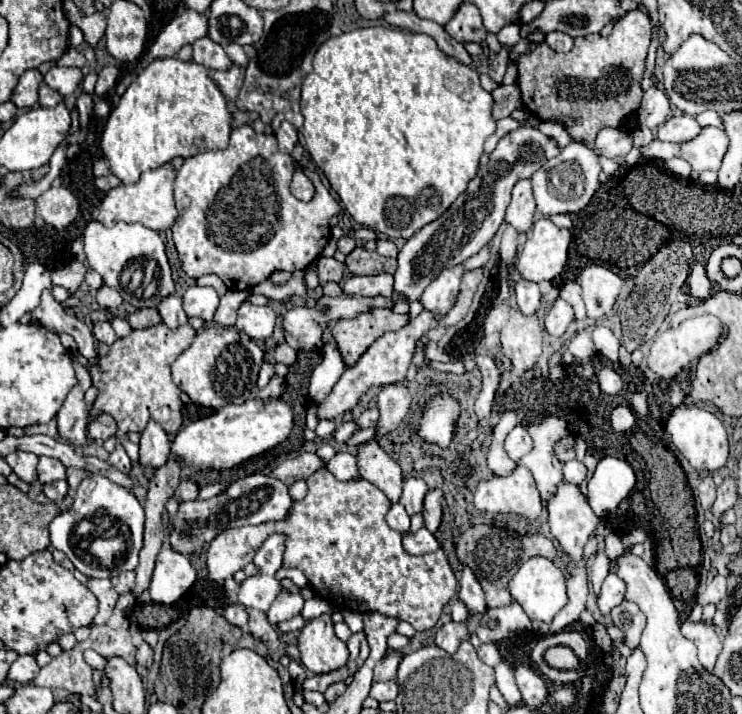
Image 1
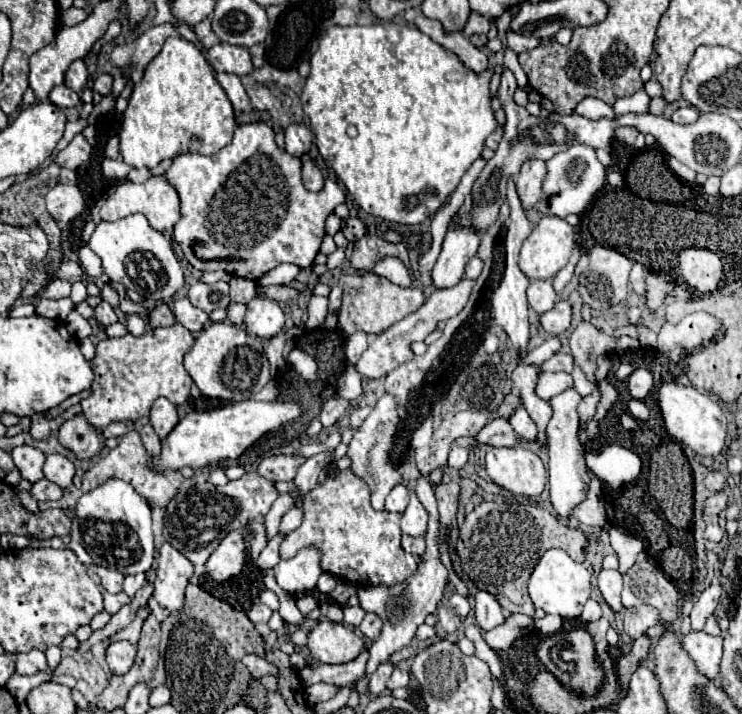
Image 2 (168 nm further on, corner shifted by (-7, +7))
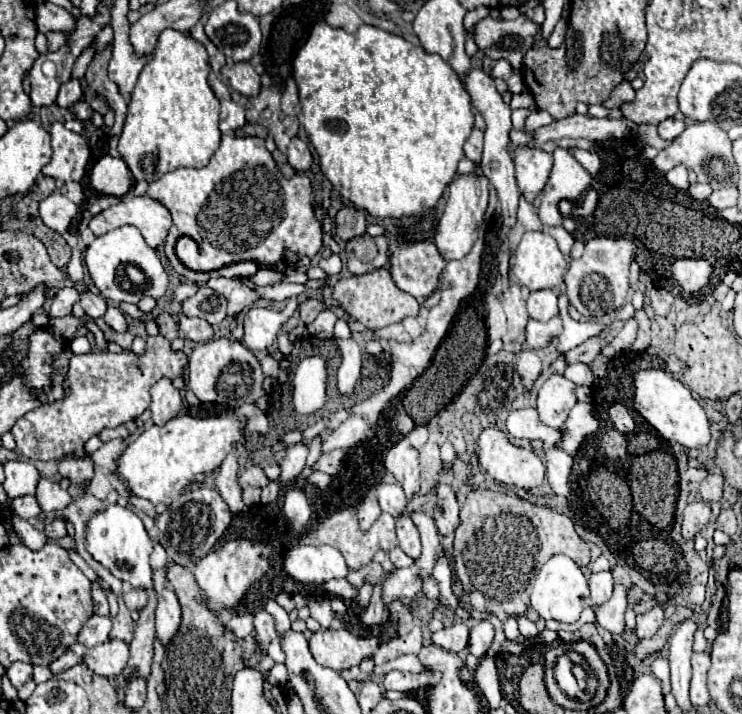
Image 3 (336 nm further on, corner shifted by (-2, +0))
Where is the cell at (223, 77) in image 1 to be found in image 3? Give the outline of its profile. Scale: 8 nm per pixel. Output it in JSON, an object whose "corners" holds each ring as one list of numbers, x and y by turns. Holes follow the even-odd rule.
{"corners":[[232,98,228,100,220,100,222,102,222,112,220,112,220,130,226,134,226,132,232,132,236,128,242,128,246,124,246,118,244,118,244,108,234,102]]}

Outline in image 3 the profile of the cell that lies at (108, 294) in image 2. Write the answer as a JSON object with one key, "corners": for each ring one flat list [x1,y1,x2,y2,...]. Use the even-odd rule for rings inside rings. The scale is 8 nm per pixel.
{"corners":[[108,306,108,310,106,310,106,314,104,314,104,320,106,320,106,324,108,326,112,326,116,332,126,332,126,318,124,318,124,314,120,312,120,308,116,308,116,306]]}

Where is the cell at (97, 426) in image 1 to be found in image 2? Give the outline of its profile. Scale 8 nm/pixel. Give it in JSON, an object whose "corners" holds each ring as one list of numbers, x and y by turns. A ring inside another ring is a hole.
{"corners":[[111,423,109,427,105,427,105,431,103,431,103,437,107,439,107,437,121,437,121,435,125,435,125,433,129,433,131,431,131,423]]}

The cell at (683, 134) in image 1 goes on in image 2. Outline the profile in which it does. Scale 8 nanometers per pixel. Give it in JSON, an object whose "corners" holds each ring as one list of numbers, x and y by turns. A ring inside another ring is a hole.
{"corners":[[679,107,671,119,675,123,695,123,697,117,699,117,699,111,695,107]]}

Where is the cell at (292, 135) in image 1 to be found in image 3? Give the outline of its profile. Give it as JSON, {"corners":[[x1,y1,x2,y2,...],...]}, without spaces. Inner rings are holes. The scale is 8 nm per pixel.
{"corners":[[292,138,286,154,288,154,288,164,296,172,306,172,310,168,310,164,312,164,310,146,304,140,300,140,300,138]]}

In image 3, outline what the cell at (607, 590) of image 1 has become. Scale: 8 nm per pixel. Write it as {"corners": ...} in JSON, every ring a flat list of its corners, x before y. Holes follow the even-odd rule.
{"corners":[[598,572,590,576,590,596,592,596,592,604,600,606,604,602,608,602,612,598,612,572]]}

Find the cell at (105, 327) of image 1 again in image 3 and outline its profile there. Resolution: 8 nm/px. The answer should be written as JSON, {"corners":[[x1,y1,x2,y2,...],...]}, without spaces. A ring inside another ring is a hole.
{"corners":[[88,290,88,292,84,292,84,294,80,296,80,304,82,304,86,316,90,316,90,318,94,318,94,320,96,320,96,318,102,318,104,312,106,312,106,308,108,308,106,300,104,300,98,292,92,292,92,290]]}

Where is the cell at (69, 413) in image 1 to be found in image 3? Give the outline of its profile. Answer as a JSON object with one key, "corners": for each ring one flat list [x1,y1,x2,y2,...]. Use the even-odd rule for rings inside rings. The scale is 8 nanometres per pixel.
{"corners":[[84,454,82,458,74,458,74,456,62,456,58,460,58,470,64,478,68,478,74,484,82,484,86,480,92,478,94,474,94,464,90,460,88,454]]}

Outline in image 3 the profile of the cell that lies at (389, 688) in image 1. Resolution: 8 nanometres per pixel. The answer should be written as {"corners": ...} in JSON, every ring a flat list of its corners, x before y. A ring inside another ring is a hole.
{"corners":[[392,670,384,676,384,688,386,690,398,690,398,692,412,692,420,686,426,686,428,682,436,682,436,674,404,674,398,670]]}

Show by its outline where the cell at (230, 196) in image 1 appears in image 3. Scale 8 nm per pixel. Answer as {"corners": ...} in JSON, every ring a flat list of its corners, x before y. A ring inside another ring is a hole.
{"corners":[[233,132,223,134,220,148,210,158,210,164,206,168,200,168,200,170,178,168,174,172,168,172,166,176,162,176,150,184,146,194,152,198,158,198,170,210,174,226,168,232,164,252,166,252,166,258,170,260,172,268,190,282,194,282,194,272,190,268,186,268,174,252,178,236,192,236,198,242,208,240,212,246,226,248,226,266,230,262,228,260,230,254,234,254,234,262,252,260,260,266,278,264,280,260,284,260,284,254,288,250,298,254,298,256,314,258,324,244,320,222,314,214,310,178,306,174,300,174,300,172,296,172,292,178,286,178,280,172,280,168,276,166,272,154,266,150,264,140,256,138,256,136,238,138]]}

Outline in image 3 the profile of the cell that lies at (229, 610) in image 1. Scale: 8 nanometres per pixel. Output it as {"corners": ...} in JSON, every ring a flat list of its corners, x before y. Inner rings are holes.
{"corners":[[264,610,254,614,254,630,256,630,256,638,260,642,260,648,266,648,268,642,276,636,272,616,268,612,264,612]]}

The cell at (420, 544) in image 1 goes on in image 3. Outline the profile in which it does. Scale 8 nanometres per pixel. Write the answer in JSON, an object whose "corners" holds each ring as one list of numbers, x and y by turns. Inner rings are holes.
{"corners":[[392,548,390,552,390,560,392,560,392,564,396,566,396,568,406,568,406,566,410,566,414,560,408,556,408,554,404,554,400,548]]}

